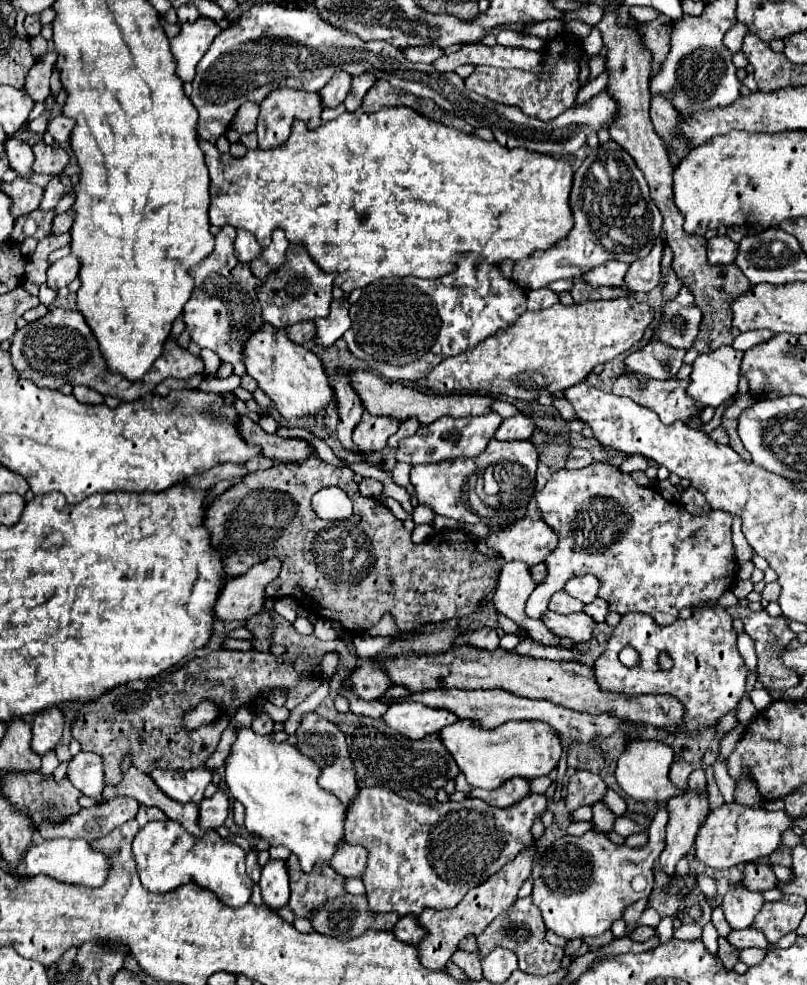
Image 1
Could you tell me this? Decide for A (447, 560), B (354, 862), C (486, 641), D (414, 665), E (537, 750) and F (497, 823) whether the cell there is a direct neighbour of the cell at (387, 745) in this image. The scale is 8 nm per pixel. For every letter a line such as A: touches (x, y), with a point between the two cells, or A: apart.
A: apart
B: apart
C: apart
D: apart
E: touches (449, 751)
F: touches (379, 786)

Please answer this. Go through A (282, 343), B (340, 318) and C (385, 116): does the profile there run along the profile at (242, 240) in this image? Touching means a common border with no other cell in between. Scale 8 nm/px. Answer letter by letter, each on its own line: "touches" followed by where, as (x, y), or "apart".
A: apart
B: apart
C: touches (252, 233)

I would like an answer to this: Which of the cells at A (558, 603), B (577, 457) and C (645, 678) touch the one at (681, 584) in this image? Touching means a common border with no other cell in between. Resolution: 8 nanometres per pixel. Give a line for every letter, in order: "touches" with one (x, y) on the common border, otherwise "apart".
A: touches (552, 596)
B: touches (578, 469)
C: touches (652, 617)

